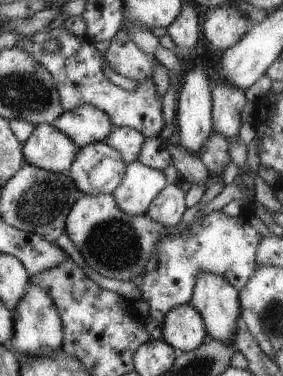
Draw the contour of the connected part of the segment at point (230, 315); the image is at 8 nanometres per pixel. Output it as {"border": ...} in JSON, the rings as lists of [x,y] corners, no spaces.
{"border":[[[201,273],[196,277],[189,303],[202,315],[212,339],[233,344],[241,313],[239,290],[224,277]]]}

